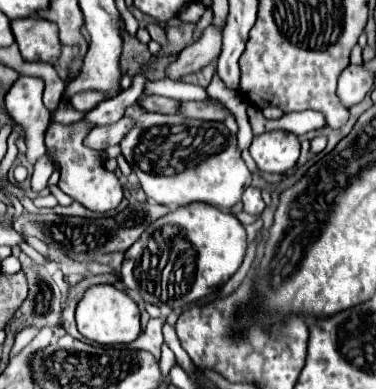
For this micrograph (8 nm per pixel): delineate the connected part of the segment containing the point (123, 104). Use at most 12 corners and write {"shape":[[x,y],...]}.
{"shape":[[137,74],[133,86],[113,100],[105,100],[87,112],[95,126],[113,124],[127,106],[135,104],[145,76]]}

